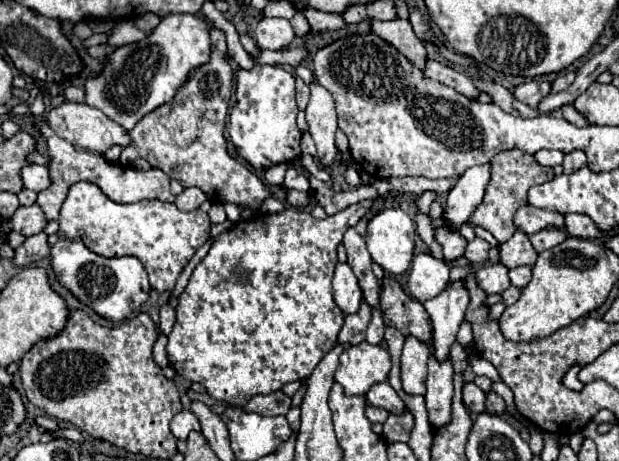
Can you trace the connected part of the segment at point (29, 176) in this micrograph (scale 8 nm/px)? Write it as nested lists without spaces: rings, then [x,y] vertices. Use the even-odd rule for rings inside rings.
[[[26,164],[20,172],[20,178],[24,182],[24,188],[40,192],[46,190],[50,184],[50,176],[48,176],[48,168],[46,166],[38,166],[38,164]]]

